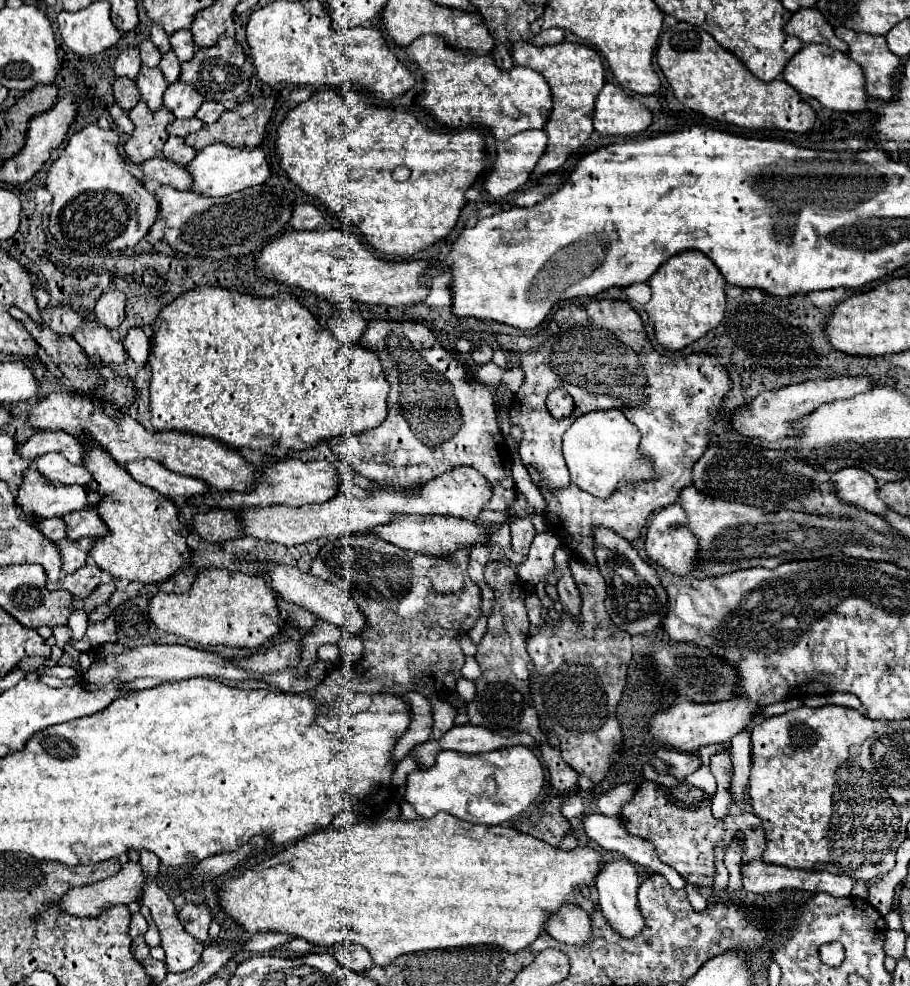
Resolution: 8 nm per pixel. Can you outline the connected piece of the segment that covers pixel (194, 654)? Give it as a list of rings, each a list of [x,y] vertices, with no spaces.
[[[144,645],[136,649],[126,649],[120,655],[108,655],[104,659],[96,659],[86,671],[86,681],[134,681],[138,677],[156,677],[162,681],[178,681],[190,677],[228,677],[228,679],[250,679],[250,673],[236,669],[230,659],[222,659],[214,653],[200,651],[186,645]]]

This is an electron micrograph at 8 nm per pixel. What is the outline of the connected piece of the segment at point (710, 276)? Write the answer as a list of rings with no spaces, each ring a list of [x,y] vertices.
[[[682,251],[670,257],[648,281],[652,299],[646,303],[646,313],[654,325],[656,341],[666,351],[682,351],[702,335],[712,331],[724,319],[726,309],[726,279],[704,253]]]

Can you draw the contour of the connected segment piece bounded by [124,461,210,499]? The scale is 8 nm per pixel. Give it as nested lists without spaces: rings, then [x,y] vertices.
[[[134,461],[130,465],[124,465],[124,469],[142,485],[174,499],[174,497],[198,497],[206,495],[210,491],[208,483],[196,479],[196,477],[186,477],[178,473],[170,473],[166,467],[152,463],[152,461]]]

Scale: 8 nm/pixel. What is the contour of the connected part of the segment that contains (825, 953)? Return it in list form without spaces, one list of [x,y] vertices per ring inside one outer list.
[[[832,942],[824,944],[819,948],[819,955],[822,963],[830,967],[838,967],[844,961],[844,951],[842,951],[842,944]]]

